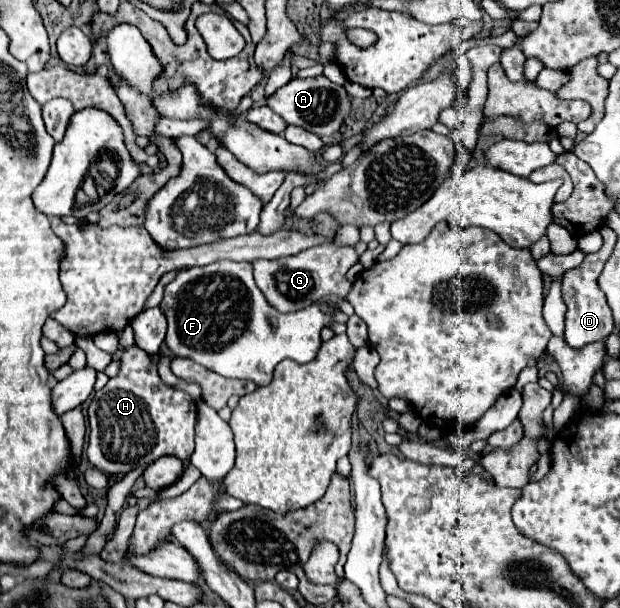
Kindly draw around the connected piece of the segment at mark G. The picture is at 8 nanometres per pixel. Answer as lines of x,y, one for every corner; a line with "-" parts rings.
328,242
326,246
316,246
302,250
294,256
276,258
276,260
254,260
254,278
258,288
264,292
266,300
280,312
294,312
304,306
310,306
316,300
326,296
346,298
352,288
352,282
346,280
348,268
358,260
358,254
352,246
336,246

